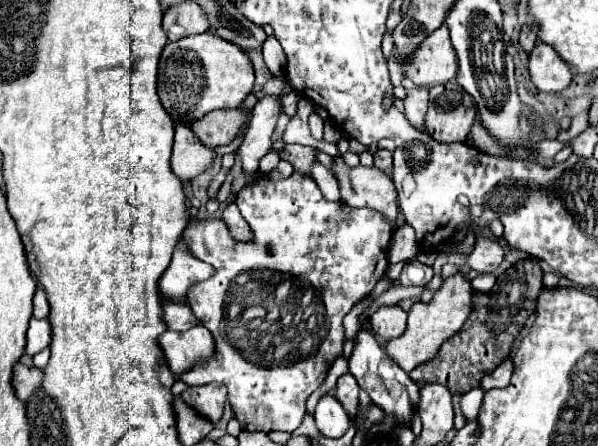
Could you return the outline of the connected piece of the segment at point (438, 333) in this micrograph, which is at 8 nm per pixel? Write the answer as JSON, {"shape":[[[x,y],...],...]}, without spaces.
{"shape":[[[458,271],[456,275],[444,279],[442,287],[434,293],[432,301],[430,303],[414,303],[412,309],[410,309],[410,317],[408,317],[408,327],[406,331],[398,337],[398,339],[392,339],[384,345],[386,353],[406,371],[410,373],[414,367],[430,361],[438,347],[450,339],[454,333],[460,331],[460,327],[466,323],[466,319],[470,317],[472,313],[472,295],[474,295],[474,289],[472,289],[472,283],[470,279]]]}

